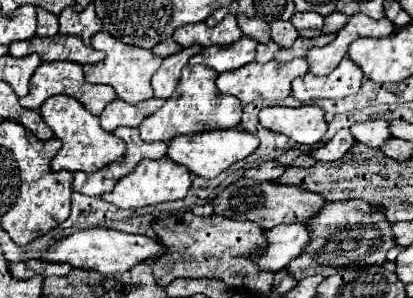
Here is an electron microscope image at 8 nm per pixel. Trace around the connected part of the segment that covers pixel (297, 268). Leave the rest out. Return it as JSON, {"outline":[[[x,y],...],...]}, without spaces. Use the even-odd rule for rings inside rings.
{"outline":[[[344,200],[344,202],[326,202],[314,218],[304,224],[310,230],[310,244],[302,254],[288,262],[286,272],[296,280],[302,280],[312,274],[332,276],[338,270],[354,266],[382,266],[386,252],[396,246],[392,238],[392,224],[384,218],[382,210],[376,210],[366,200]]]}

